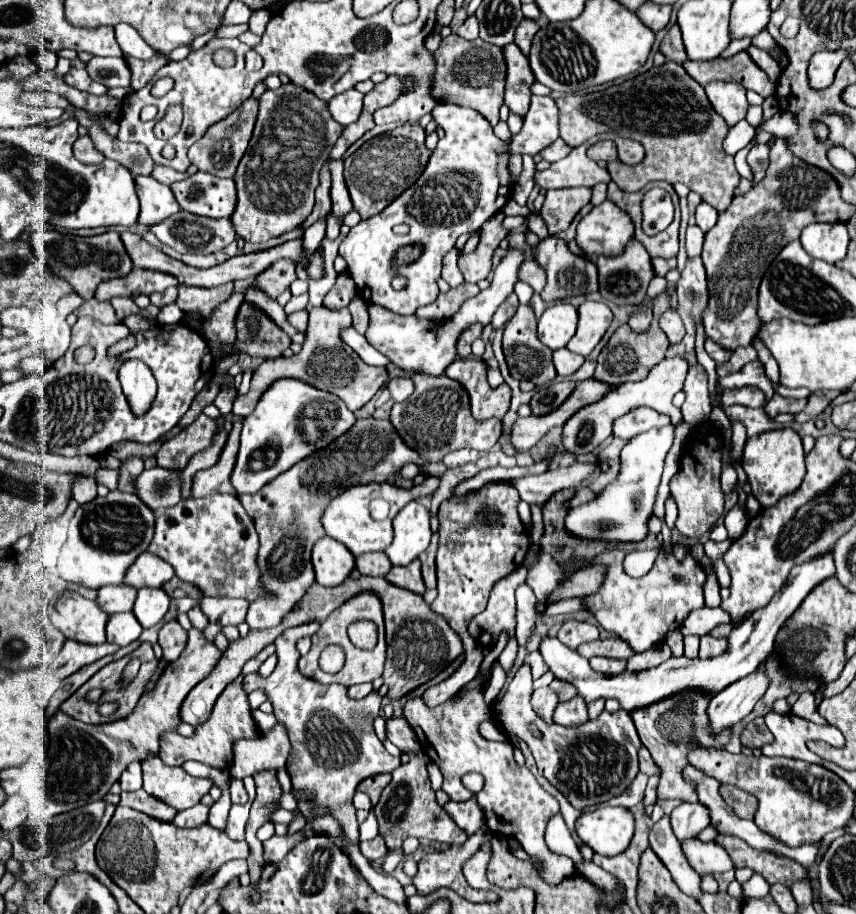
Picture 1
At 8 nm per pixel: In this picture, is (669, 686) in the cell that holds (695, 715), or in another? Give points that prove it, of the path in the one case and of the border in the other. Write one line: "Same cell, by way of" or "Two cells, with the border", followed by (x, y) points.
Two cells, with the border (631, 713), (635, 710), (639, 710), (639, 708), (648, 708), (651, 707), (651, 704), (656, 704), (660, 701), (671, 699), (671, 696), (687, 694)

